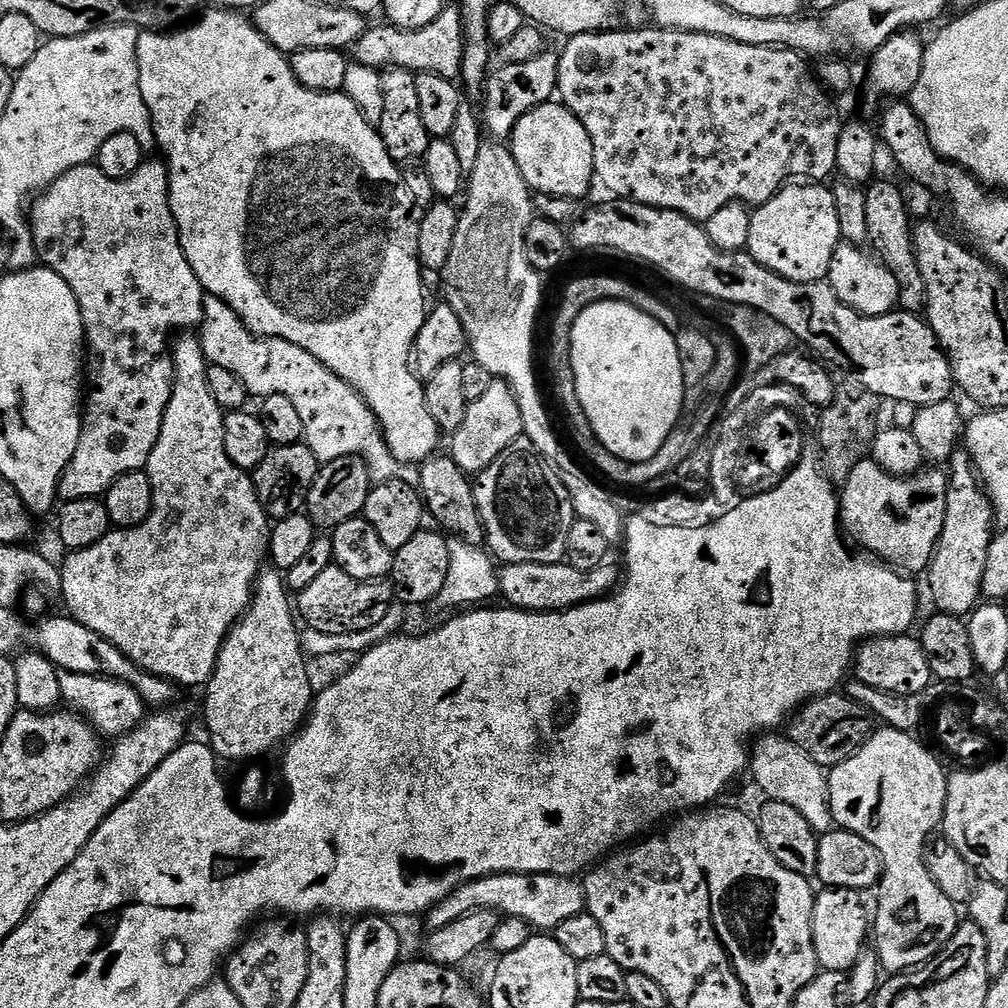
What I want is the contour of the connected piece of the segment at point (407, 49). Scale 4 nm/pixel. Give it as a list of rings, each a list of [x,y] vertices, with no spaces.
[[[445,6],[434,18],[418,30],[396,28],[392,24],[381,23],[381,28],[369,26],[358,38],[354,46],[355,63],[377,70],[401,68],[417,74],[438,74],[438,78],[459,81],[461,79],[462,58],[464,57],[464,14],[459,7]]]

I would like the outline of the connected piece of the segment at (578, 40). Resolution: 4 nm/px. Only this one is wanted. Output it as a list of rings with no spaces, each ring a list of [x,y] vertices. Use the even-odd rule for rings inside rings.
[[[647,26],[637,32],[613,30],[611,32],[587,32],[571,37],[559,53],[558,89],[559,99],[564,107],[570,109],[586,126],[590,142],[594,146],[595,179],[600,180],[612,191],[613,197],[621,200],[633,200],[646,206],[674,210],[688,216],[691,220],[703,222],[709,220],[722,206],[727,204],[747,204],[759,206],[770,202],[774,194],[789,182],[803,178],[808,182],[827,181],[828,175],[836,172],[838,158],[838,134],[842,117],[832,105],[833,97],[829,95],[819,79],[808,69],[809,61],[801,53],[788,48],[771,48],[770,46],[746,46],[746,42],[734,42],[725,36],[711,36],[701,32],[683,32],[677,28],[657,28]]]

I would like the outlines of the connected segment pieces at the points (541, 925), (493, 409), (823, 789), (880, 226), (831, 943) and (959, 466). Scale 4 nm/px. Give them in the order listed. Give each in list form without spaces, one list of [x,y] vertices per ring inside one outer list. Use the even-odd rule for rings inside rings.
[[[503,872],[463,884],[442,903],[435,904],[426,914],[426,920],[429,924],[427,927],[435,930],[450,926],[450,922],[458,922],[458,918],[474,910],[489,908],[492,912],[500,913],[501,917],[522,918],[522,922],[526,922],[533,930],[555,930],[561,922],[566,922],[566,918],[574,918],[574,914],[585,912],[585,902],[584,885],[576,876]]]
[[[493,379],[492,385],[482,393],[482,398],[469,403],[462,426],[458,426],[458,430],[451,433],[450,455],[462,471],[479,474],[486,470],[486,466],[490,466],[490,462],[494,462],[494,458],[498,458],[498,454],[502,454],[502,450],[506,450],[506,446],[523,436],[524,423],[514,394],[509,390],[506,381]]]
[[[780,734],[757,735],[750,748],[750,776],[756,779],[761,797],[794,806],[794,810],[798,810],[798,814],[802,814],[818,834],[833,831],[825,769],[820,768],[818,762],[814,762],[814,758],[810,758],[810,754],[806,754],[806,750],[787,735],[776,735]]]
[[[873,179],[866,188],[866,226],[871,251],[898,278],[899,307],[905,312],[919,313],[925,307],[922,270],[918,270],[918,258],[914,254],[912,229],[914,220],[908,217],[908,204],[896,184],[888,180]]]
[[[824,888],[816,892],[812,941],[821,969],[847,974],[858,962],[870,940],[870,908],[864,905],[863,895],[849,888]]]
[[[957,450],[950,457],[950,475],[948,478],[948,497],[946,498],[946,522],[942,522],[942,538],[938,538],[936,553],[926,569],[928,588],[932,591],[932,600],[941,613],[949,616],[967,617],[977,604],[981,603],[980,583],[985,573],[986,552],[994,535],[994,517],[991,498],[982,487],[981,479],[973,467],[973,462],[964,450]]]

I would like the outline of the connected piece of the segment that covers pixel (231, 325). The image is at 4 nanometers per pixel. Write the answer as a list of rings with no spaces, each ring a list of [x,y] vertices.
[[[205,295],[204,298],[204,317],[200,320],[198,339],[204,351],[204,359],[208,361],[209,365],[222,366],[222,370],[231,370],[241,380],[242,386],[246,386],[249,397],[263,398],[282,394],[286,398],[290,398],[290,402],[294,402],[294,407],[298,409],[298,415],[302,417],[303,443],[308,445],[309,450],[314,453],[321,465],[334,462],[338,458],[361,456],[368,468],[368,475],[373,481],[401,480],[413,486],[419,485],[419,471],[413,465],[403,464],[398,462],[398,458],[394,458],[390,446],[384,440],[380,421],[374,418],[374,414],[366,406],[364,399],[356,393],[356,389],[351,388],[342,378],[338,378],[338,374],[334,374],[334,370],[330,370],[325,364],[318,362],[318,358],[314,358],[314,354],[306,354],[306,350],[302,350],[302,346],[294,346],[294,342],[283,340],[277,336],[255,336],[242,322],[242,318],[238,318],[238,314],[234,314],[234,310],[230,310],[230,306],[226,306],[226,302],[209,295]]]

